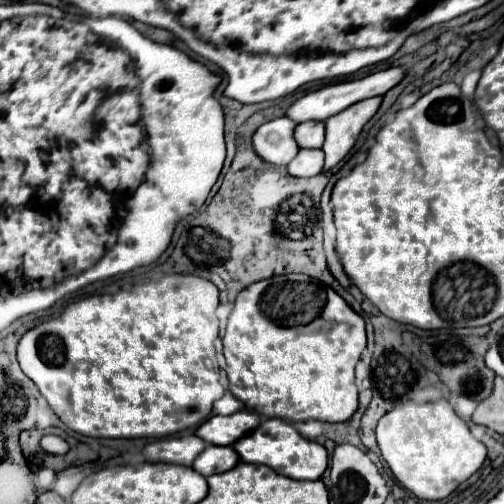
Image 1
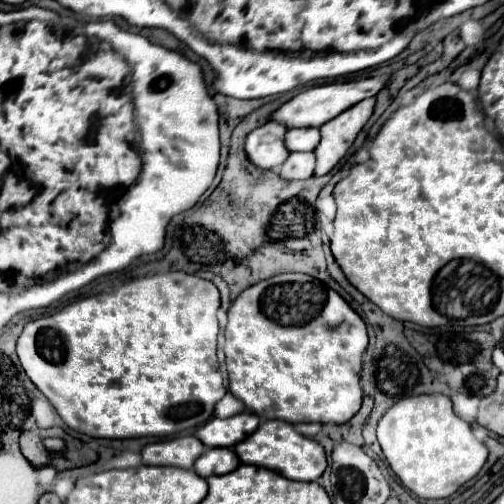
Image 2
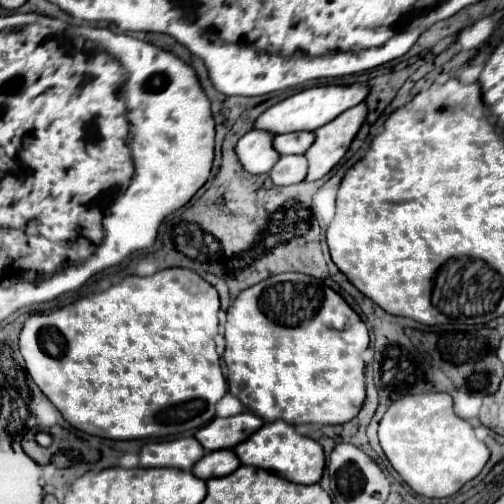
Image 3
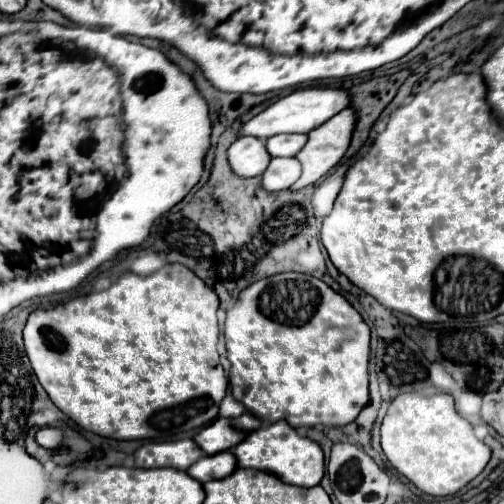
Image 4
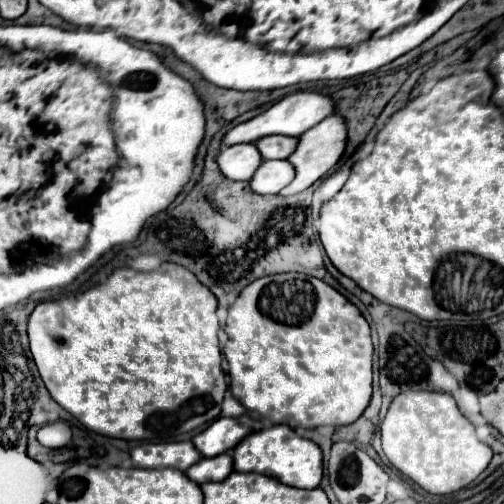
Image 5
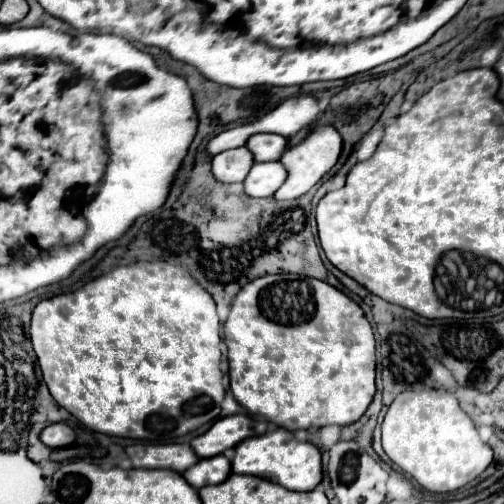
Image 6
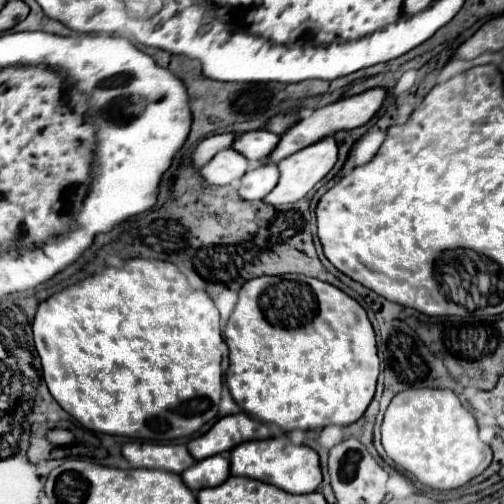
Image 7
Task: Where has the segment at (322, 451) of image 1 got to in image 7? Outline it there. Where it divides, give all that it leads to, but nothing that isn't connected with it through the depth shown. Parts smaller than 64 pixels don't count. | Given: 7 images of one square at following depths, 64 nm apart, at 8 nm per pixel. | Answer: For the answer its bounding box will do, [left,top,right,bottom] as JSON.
[230,434,322,494]

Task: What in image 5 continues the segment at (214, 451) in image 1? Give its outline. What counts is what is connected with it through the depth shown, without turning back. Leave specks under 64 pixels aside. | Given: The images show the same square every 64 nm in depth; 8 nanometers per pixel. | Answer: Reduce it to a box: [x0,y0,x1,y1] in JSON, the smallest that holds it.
[186,454,232,484]

